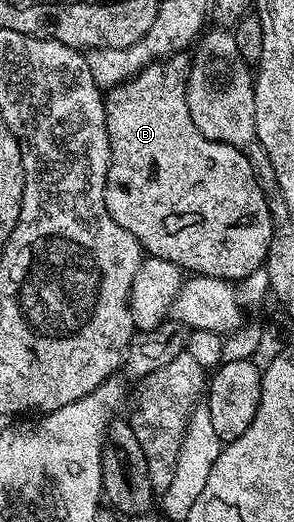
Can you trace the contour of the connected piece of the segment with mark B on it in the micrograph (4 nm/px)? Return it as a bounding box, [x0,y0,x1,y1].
[104,61,273,281]

